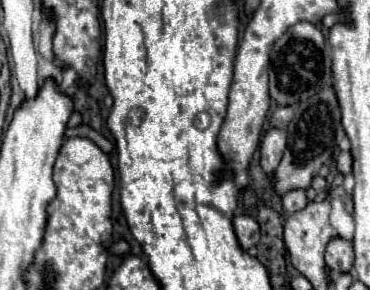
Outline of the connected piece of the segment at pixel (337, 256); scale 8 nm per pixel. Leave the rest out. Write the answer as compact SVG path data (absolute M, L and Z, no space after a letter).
M335 236L329 244L327 244L327 252L325 252L325 262L331 270L339 270L339 272L349 272L353 266L353 242Z

